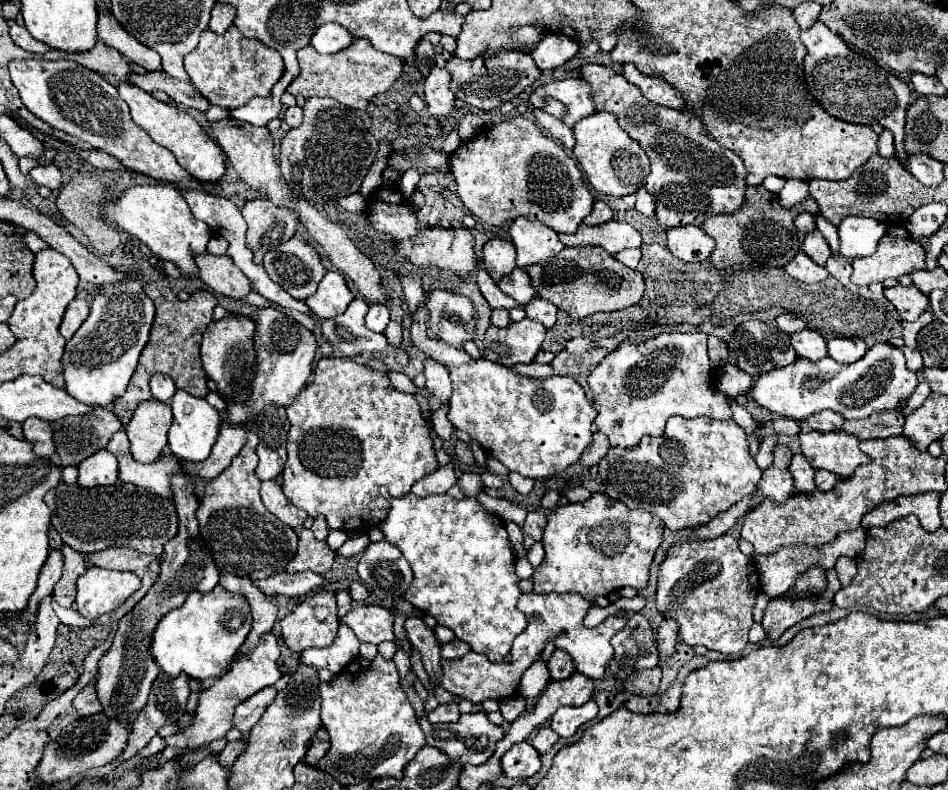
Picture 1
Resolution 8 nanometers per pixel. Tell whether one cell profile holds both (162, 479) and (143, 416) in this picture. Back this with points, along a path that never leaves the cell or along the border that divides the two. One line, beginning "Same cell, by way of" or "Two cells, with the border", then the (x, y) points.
Two cells, with the border (124, 428), (129, 439), (130, 453), (136, 461), (150, 464), (162, 455)

